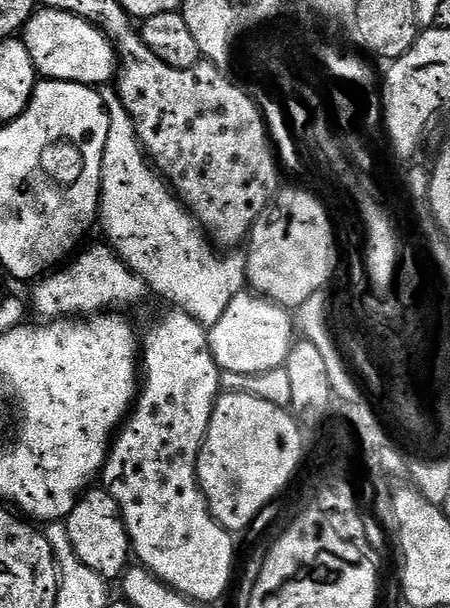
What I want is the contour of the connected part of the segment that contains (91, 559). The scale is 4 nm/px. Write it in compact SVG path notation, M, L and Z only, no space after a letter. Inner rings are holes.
M90 490L79 496L64 523L68 538L72 538L72 550L76 550L80 562L84 562L88 570L96 570L96 574L118 578L125 573L132 560L130 535L122 520L122 511L113 496L105 490L97 491Z

